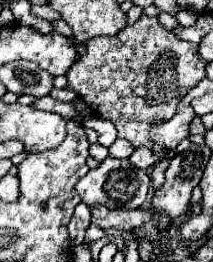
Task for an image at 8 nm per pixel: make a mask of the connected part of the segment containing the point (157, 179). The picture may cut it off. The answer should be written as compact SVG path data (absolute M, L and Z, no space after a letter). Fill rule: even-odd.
M170 153L168 157L164 157L164 159L160 159L156 165L152 165L152 169L150 169L152 187L156 187L156 189L158 189L158 187L164 183L164 171L166 171L166 167L168 167L168 163L170 163L172 155L174 155L174 153Z

